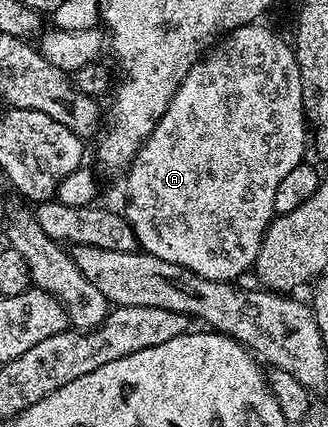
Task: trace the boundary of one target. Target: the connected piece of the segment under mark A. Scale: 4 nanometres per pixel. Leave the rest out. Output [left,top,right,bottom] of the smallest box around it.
[124,23,308,282]

